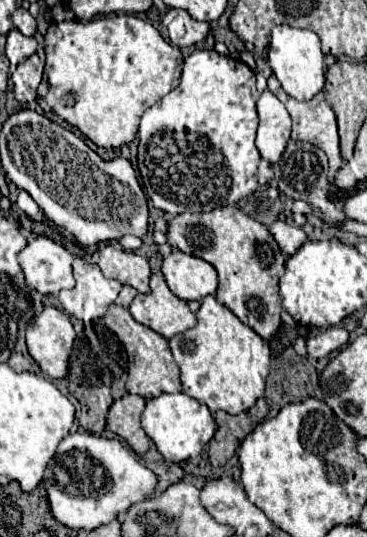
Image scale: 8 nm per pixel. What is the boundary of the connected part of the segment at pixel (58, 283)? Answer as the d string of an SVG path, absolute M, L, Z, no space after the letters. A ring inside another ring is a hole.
M43 235L35 237L19 251L19 265L27 287L43 295L57 295L61 289L75 287L71 263L73 255L63 245Z

